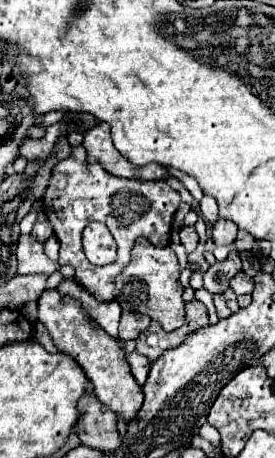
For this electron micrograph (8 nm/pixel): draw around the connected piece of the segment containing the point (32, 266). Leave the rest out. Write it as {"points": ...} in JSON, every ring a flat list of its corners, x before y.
{"points":[[20,235,18,239,18,275,44,273,52,275,60,269,58,261,48,259,44,253,44,245,32,235]]}

